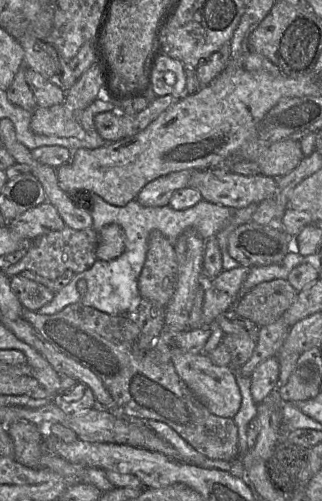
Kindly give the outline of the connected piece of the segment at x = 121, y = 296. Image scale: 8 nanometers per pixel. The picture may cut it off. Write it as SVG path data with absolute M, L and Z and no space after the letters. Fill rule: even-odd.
M81 191L81 192L86 192L91 198L89 198L90 200L92 200L91 202L91 216L92 216L92 219L93 219L93 225L92 225L92 228L99 233L99 231L107 226L107 225L110 225L110 224L117 224L121 227L122 231L123 231L123 235L124 235L124 242L125 242L125 249L124 249L124 252L119 256L117 257L116 259L114 260L111 260L111 261L100 261L100 260L97 260L95 262L95 264L88 270L84 271L84 272L81 272L81 273L78 273L78 274L75 274L72 281L65 287L63 288L62 290L60 290L59 292L57 292L54 296L54 298L52 299L52 301L48 304L46 304L45 306L43 306L42 308L40 308L37 312L39 314L42 314L42 315L54 315L56 313L59 313L60 311L62 311L65 307L69 306L69 305L72 305L72 304L81 304L81 305L84 305L84 306L88 306L88 307L93 307L101 312L104 312L104 313L107 313L109 315L119 315L119 316L134 316L134 314L136 313L138 307L139 307L139 304L141 302L141 295L139 293L139 288L138 288L138 280L139 280L139 277L140 277L140 274L141 274L141 271L143 269L143 266L144 266L144 263L145 263L145 260L146 260L146 255L147 255L147 249L148 249L148 236L149 234L152 232L152 231L159 231L162 233L162 235L173 245L177 238L182 234L184 233L186 230L188 229L194 229L196 230L196 232L203 238L204 240L204 244L208 241L208 238L209 237L213 237L213 236L216 236L220 230L224 227L224 225L227 223L228 219L230 218L231 216L231 213L230 213L230 208L227 208L227 207L223 207L223 206L220 206L220 205L215 205L215 204L212 204L210 202L207 202L207 201L201 201L199 202L198 204L196 204L195 206L189 208L189 209L185 209L185 210L175 210L173 209L172 207L169 207L169 206L163 206L163 207L143 207L142 205L140 205L136 200L133 200L131 202L129 202L127 205L123 206L123 207L120 207L120 206L114 206L114 205L111 205L109 203L107 203L104 199L102 199L100 196L94 194L94 193L91 193L91 192L87 192L87 191ZM79 281L86 281L87 283L87 291L85 294L80 294L78 292L78 289L77 289L77 285L78 285L78 282Z

